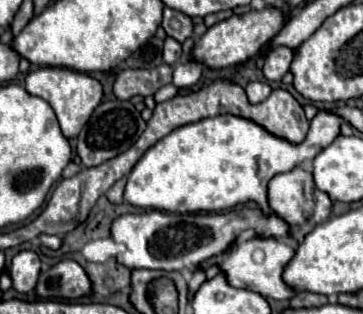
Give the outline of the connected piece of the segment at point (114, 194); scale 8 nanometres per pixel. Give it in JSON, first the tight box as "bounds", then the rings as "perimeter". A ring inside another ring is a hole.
{"bounds":[107,180,127,204],"perimeter":[[[117,180],[117,182],[109,188],[109,192],[107,192],[109,202],[113,202],[113,204],[121,204],[121,202],[123,202],[123,188],[125,188],[125,182],[127,182],[127,180]]]}

